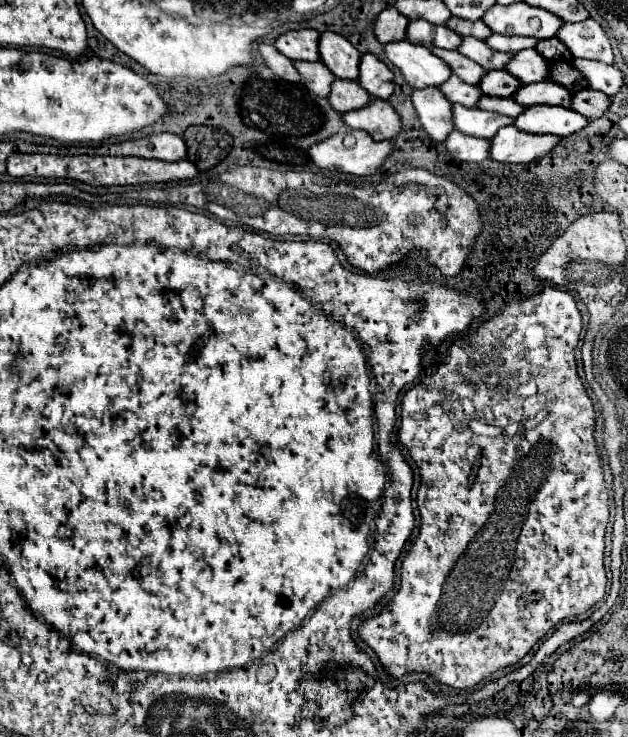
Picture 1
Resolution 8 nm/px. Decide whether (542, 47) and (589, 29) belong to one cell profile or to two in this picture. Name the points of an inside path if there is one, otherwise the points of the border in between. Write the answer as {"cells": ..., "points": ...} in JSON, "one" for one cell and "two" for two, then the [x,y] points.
{"cells":"two","points":[[556,37],[570,51],[573,59]]}

